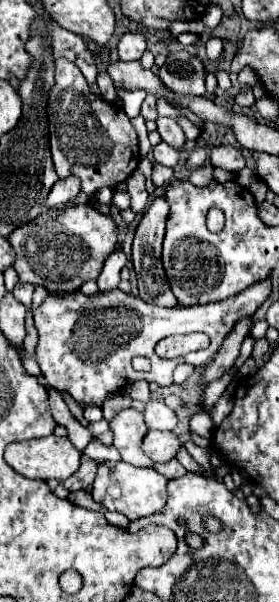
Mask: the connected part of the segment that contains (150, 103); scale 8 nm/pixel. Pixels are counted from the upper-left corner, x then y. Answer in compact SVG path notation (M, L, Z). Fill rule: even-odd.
M148 94L145 100L143 101L140 110L140 115L142 115L145 120L155 121L158 118L156 101L157 99L150 94Z

